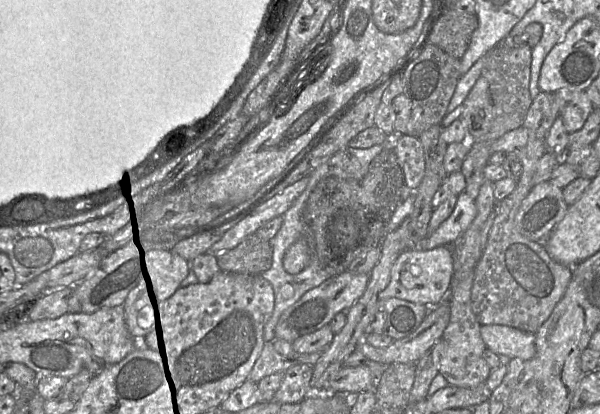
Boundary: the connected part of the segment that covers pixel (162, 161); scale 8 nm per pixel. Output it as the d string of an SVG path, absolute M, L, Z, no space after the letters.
M220 103L204 118L190 126L180 126L168 133L156 148L135 168L142 168L142 180L177 158L202 138L226 114L219 112Z

